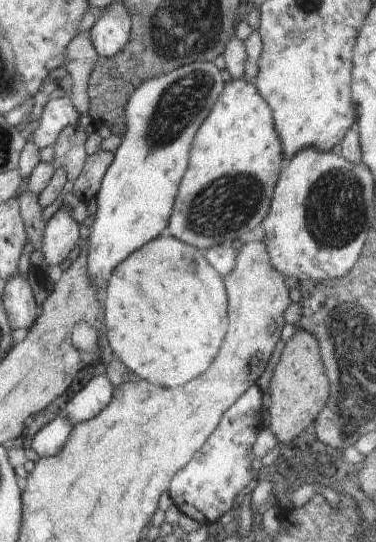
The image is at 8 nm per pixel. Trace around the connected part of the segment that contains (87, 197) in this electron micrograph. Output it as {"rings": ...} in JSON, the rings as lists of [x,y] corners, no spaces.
{"rings":[[[99,149],[92,155],[87,156],[83,171],[73,183],[72,194],[81,203],[89,204],[92,199],[95,199],[101,187],[101,180],[107,168],[111,165],[113,158],[114,153],[103,149]]]}

